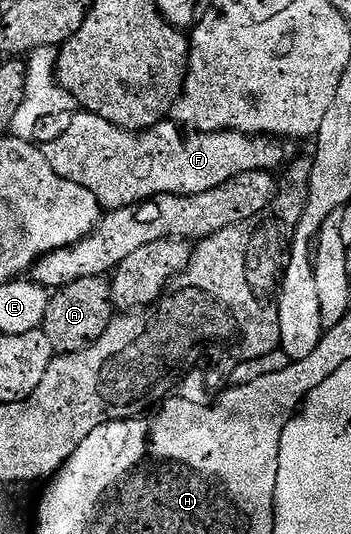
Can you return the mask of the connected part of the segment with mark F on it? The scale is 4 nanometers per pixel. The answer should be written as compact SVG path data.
M83 109L69 114L67 119L68 128L57 139L43 144L46 161L50 161L50 169L58 177L90 189L104 209L129 207L156 195L206 193L206 189L218 189L218 185L243 171L275 172L285 162L285 144L267 135L182 129L175 121L165 121L143 131L127 131Z

